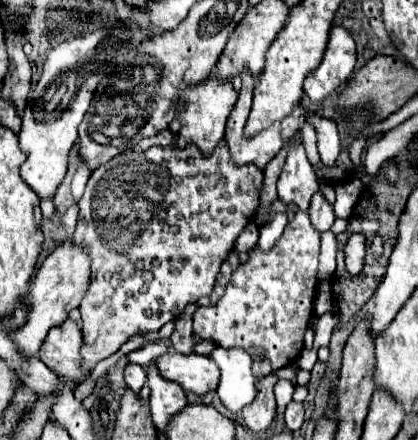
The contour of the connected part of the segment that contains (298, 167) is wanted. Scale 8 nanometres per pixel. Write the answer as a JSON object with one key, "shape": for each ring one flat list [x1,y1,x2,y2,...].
{"shape":[[290,138,284,146,288,150,288,156,278,178,278,198,284,204,294,202,298,204,300,210,306,212,310,206,310,198,318,192,320,184,312,164,306,158,306,152,300,140]]}

